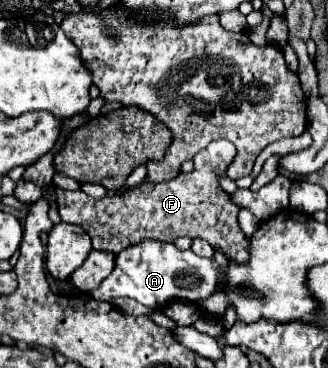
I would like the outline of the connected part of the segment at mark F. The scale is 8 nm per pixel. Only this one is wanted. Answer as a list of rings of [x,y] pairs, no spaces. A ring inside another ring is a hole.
[[[213,140],[205,150],[201,150],[195,156],[195,170],[191,174],[179,174],[177,178],[173,178],[169,182],[159,182],[159,184],[143,182],[143,184],[129,188],[121,196],[109,194],[101,200],[89,198],[81,190],[67,192],[67,190],[57,188],[57,204],[59,204],[61,220],[67,224],[81,226],[91,236],[95,250],[107,250],[107,252],[119,254],[123,248],[127,248],[135,242],[141,242],[145,238],[175,242],[179,236],[189,236],[191,240],[193,238],[207,240],[213,248],[219,248],[233,262],[245,262],[249,258],[249,238],[241,232],[241,228],[237,224],[239,208],[231,202],[229,194],[225,194],[221,190],[219,180],[217,180],[217,174],[223,174],[227,170],[227,166],[233,162],[233,156],[235,156],[235,146],[229,140]]]

